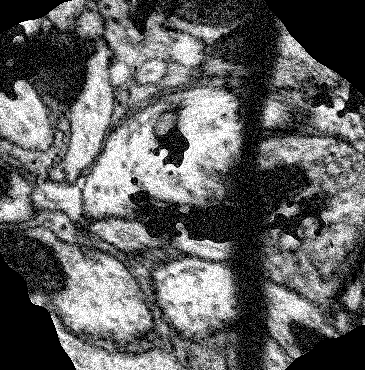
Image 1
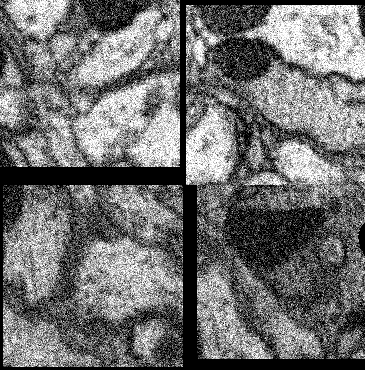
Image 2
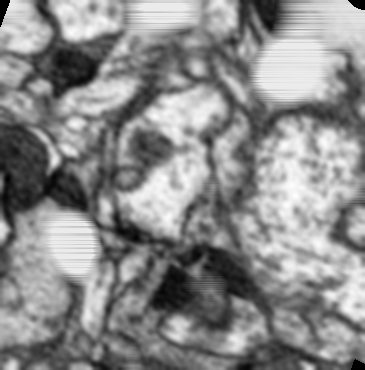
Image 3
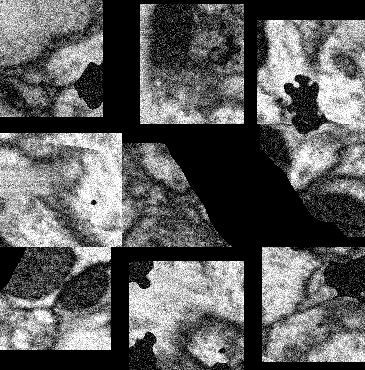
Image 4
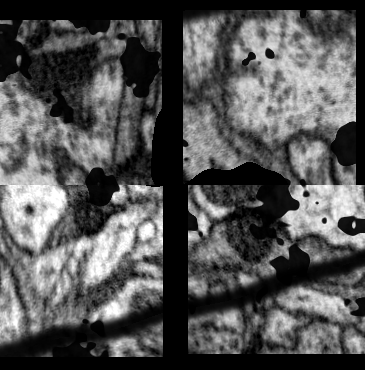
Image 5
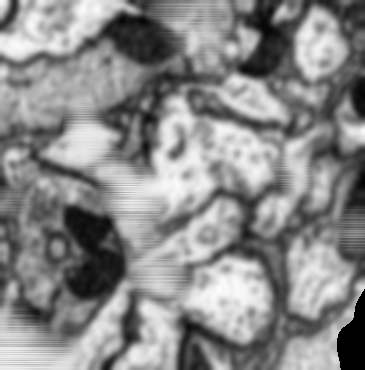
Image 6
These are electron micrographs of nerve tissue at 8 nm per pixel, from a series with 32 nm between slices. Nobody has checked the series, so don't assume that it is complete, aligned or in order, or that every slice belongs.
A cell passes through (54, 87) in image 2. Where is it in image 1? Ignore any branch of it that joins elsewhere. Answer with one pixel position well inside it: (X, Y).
(55, 173)

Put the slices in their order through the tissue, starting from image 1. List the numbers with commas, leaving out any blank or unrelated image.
1, 6, 2, 4, 3, 5

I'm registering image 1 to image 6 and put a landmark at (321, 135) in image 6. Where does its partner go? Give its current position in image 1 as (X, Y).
(50, 197)

